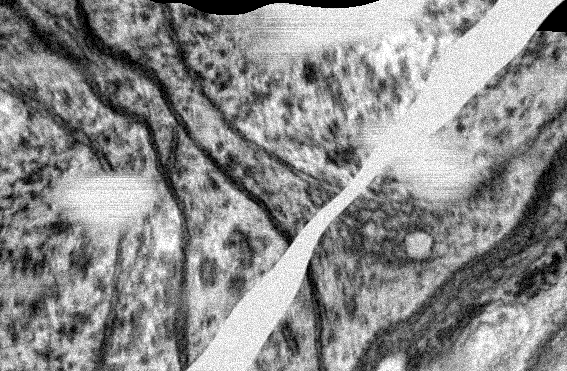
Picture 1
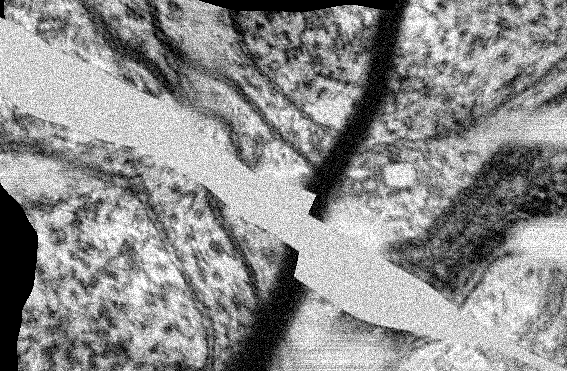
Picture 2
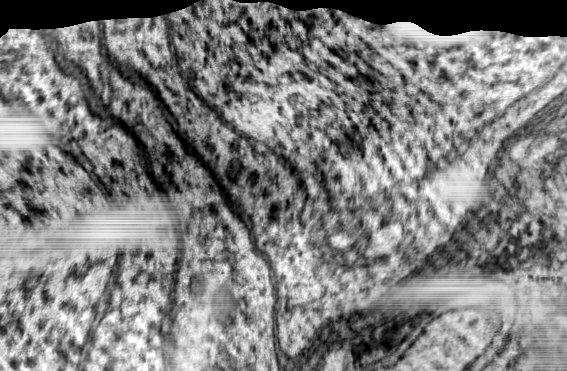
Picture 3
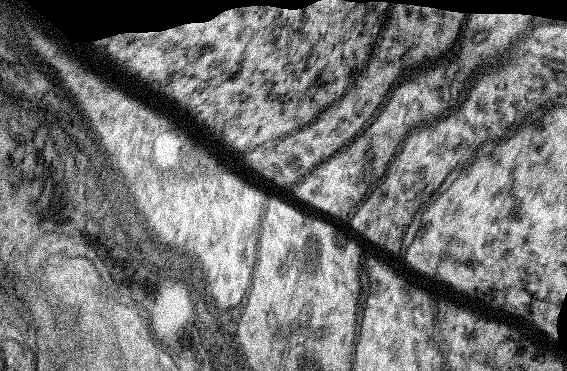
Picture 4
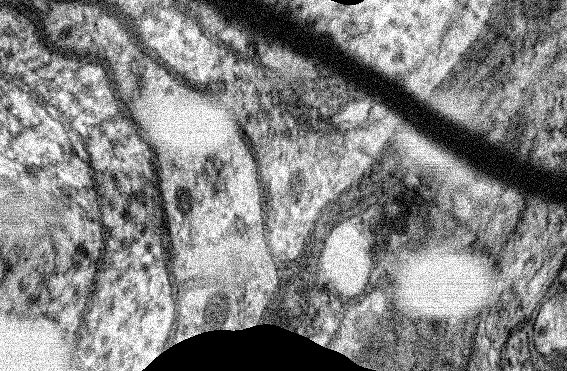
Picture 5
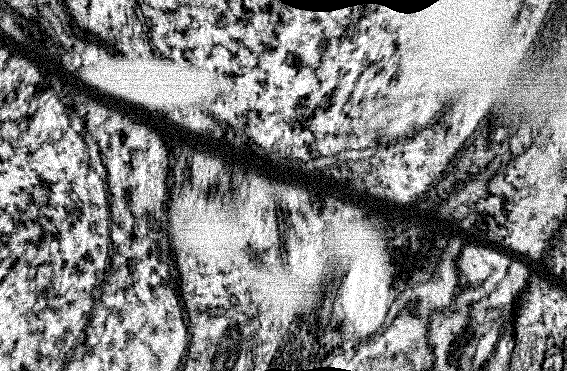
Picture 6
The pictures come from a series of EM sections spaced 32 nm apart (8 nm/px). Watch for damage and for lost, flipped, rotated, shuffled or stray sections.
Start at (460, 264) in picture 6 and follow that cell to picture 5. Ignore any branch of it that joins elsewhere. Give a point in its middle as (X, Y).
(465, 207)

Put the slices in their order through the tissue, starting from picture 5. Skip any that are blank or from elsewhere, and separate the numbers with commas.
5, 6, 1, 4, 3, 2

